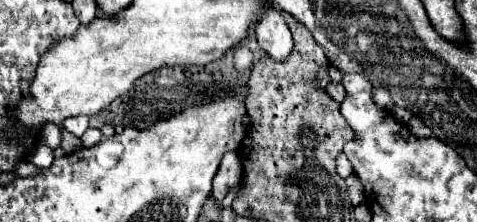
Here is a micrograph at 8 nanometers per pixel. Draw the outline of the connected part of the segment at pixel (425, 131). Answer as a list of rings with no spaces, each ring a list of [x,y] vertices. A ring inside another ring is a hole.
[[[415,116],[407,122],[407,126],[409,126],[409,130],[411,130],[417,138],[427,138],[427,136],[431,136],[431,130],[429,130],[419,118],[415,118]]]

